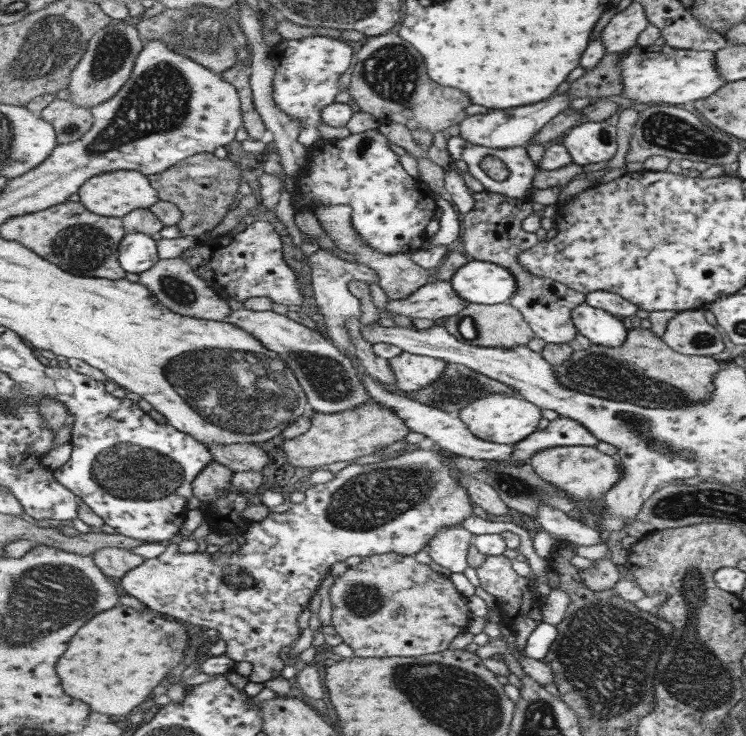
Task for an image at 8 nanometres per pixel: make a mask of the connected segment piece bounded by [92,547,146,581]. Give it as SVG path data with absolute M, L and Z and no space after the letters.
M107 547L93 553L96 563L115 581L122 579L127 572L136 569L146 560L133 554L129 549Z

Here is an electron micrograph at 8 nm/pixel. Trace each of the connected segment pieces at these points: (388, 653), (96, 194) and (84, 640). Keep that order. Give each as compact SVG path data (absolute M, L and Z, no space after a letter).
M387 552L387 554L384 555L363 557L359 564L347 567L341 576L335 576L333 585L329 589L329 594L332 604L332 626L342 637L344 643L353 648L355 656L363 658L410 657L443 652L451 646L451 642L453 642L459 634L467 631L469 620L474 618L473 612L469 610L468 598L457 588L455 582L453 582L450 577L445 577L445 575L435 572L428 564L417 562L414 556L397 554L397 552Z
M139 171L103 172L84 184L78 193L80 202L91 212L101 216L123 218L137 209L150 209L160 202L160 193L148 176Z
M118 604L116 608L109 612L101 612L95 616L77 636L73 638L73 644L69 644L69 652L61 658L61 664L57 664L57 672L65 684L65 692L69 696L85 700L91 704L95 712L109 714L109 716L123 716L133 712L137 706L147 702L147 698L153 694L153 690L161 684L161 680L171 672L171 668L177 666L177 672L181 669L181 658L183 658L183 648L190 644L195 644L195 638L201 632L190 623L176 620L169 622L163 620L160 614L155 611L145 609L143 614L131 606Z

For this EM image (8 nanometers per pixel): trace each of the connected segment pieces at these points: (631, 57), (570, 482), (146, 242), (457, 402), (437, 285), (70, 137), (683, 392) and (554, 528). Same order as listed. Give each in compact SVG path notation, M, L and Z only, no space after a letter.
M635 44L621 53L621 60L617 62L621 93L641 104L653 102L675 105L705 98L725 83L719 77L713 58L715 53L711 51L681 50L666 45L641 47Z
M547 447L533 455L529 463L543 480L549 480L557 488L563 488L571 498L579 502L602 501L605 492L615 486L623 475L623 468L617 468L615 460L597 447Z
M128 233L120 246L120 262L127 273L140 275L160 262L158 241L149 233Z
M449 363L445 376L435 380L427 388L408 394L417 402L458 415L461 409L475 400L481 400L493 393L517 395L517 390L467 366Z
M431 280L405 300L389 300L387 310L380 312L380 315L392 318L403 315L411 319L448 319L449 316L463 312L469 303L457 293L451 280Z
M54 99L42 111L41 116L53 124L60 144L80 140L93 126L93 112L90 108L66 100Z
M639 327L627 330L621 346L607 348L607 346L591 344L591 348L587 350L574 350L573 356L565 364L553 365L553 369L557 371L557 379L571 390L646 408L673 409L707 401L709 394L713 392L711 380L725 364L726 362L714 360L712 357L679 354L669 348L661 337L655 336L650 329Z
M541 501L539 505L538 522L547 533L553 533L557 538L569 541L575 546L590 547L601 543L599 527L590 528L545 501Z

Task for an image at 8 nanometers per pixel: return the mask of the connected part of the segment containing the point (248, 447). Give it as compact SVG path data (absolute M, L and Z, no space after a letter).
M207 443L207 448L213 452L216 461L225 464L234 471L261 471L269 456L267 452L256 443L235 443L225 445L225 443Z

